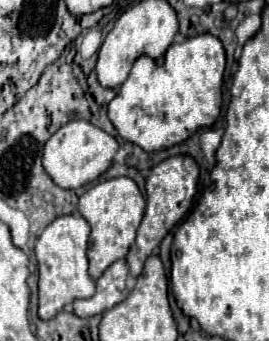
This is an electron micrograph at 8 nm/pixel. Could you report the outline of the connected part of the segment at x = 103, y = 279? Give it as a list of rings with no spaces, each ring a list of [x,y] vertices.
[[[125,259],[115,261],[99,279],[97,279],[97,293],[91,299],[77,299],[73,301],[73,311],[77,317],[93,317],[99,315],[127,297],[125,279],[129,275],[129,267]]]

